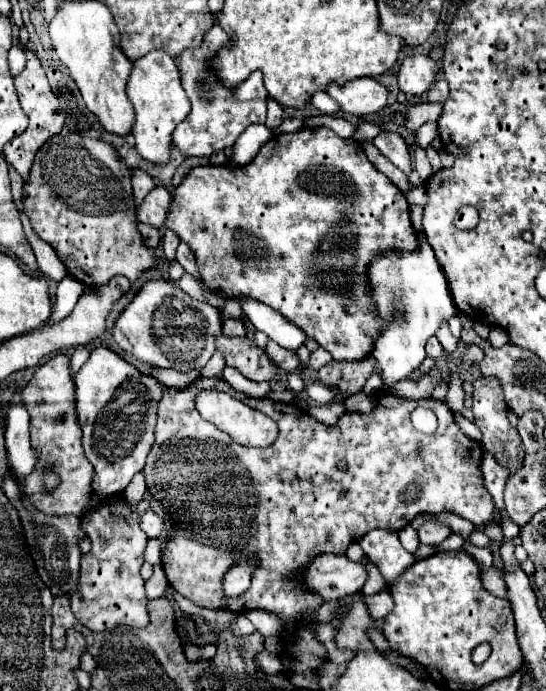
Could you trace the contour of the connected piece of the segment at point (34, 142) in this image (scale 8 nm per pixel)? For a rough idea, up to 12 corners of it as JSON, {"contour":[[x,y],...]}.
{"contour":[[34,52],[14,78],[30,124],[2,152],[24,180],[64,112]]}

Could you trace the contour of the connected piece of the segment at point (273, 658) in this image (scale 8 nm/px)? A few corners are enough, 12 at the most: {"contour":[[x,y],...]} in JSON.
{"contour":[[270,652],[258,654],[258,666],[266,674],[280,674],[282,662]]}

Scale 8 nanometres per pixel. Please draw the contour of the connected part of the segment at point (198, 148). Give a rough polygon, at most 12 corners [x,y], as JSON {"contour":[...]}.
{"contour":[[214,28],[180,56],[192,112],[172,134],[184,156],[210,156],[264,124],[262,72],[228,90],[208,54],[230,44]]}

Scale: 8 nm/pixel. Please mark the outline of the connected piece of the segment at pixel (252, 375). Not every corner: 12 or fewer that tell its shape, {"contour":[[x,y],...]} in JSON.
{"contour":[[218,336],[226,366],[248,380],[276,378],[276,366],[248,336]]}

